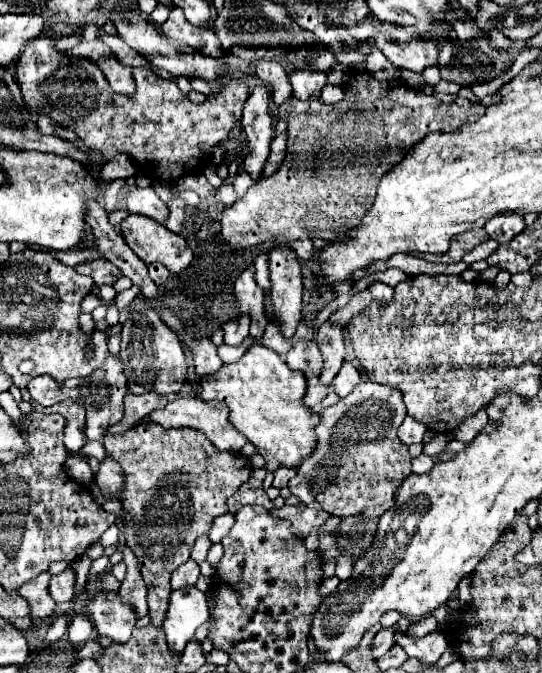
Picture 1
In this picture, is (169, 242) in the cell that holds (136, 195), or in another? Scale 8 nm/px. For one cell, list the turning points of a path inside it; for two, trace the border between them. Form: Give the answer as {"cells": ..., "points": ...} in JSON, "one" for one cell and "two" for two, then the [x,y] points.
{"cells":"two","points":[[130,213],[148,216],[148,218],[152,218],[152,220],[156,220],[156,222],[159,222],[160,224],[164,223]]}

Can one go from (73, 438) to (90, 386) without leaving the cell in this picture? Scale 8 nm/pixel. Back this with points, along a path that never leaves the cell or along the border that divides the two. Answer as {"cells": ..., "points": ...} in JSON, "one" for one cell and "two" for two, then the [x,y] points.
{"cells":"two","points":[[83,406],[86,411],[84,431],[85,439],[87,439],[87,441]]}

